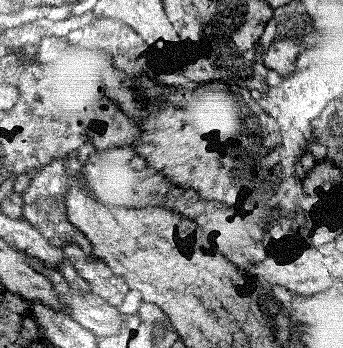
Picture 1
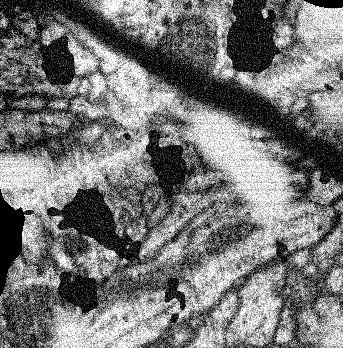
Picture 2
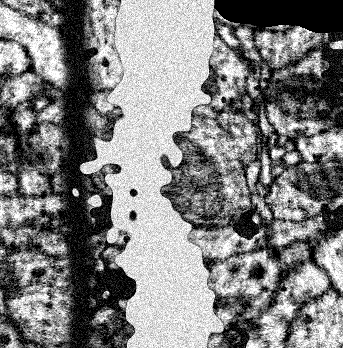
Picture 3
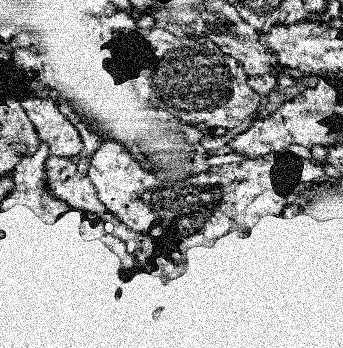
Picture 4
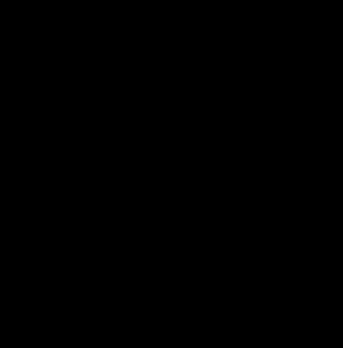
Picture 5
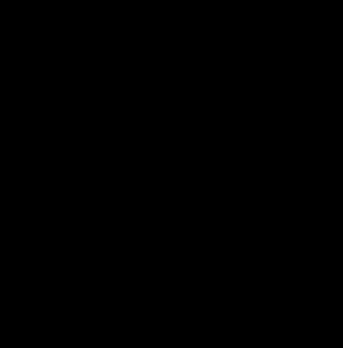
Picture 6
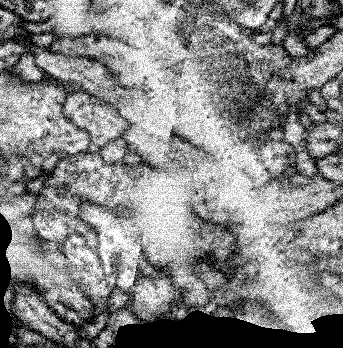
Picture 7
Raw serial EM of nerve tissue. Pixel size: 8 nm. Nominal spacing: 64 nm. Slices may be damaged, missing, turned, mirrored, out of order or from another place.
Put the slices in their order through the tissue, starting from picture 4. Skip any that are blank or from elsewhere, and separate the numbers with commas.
4, 1, 7, 2, 3

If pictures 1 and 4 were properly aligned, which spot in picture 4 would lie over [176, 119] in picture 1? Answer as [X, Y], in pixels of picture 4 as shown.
[104, 140]

